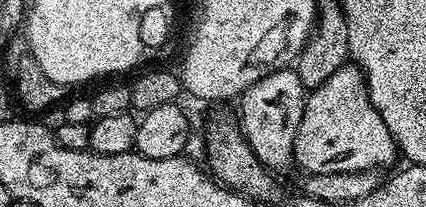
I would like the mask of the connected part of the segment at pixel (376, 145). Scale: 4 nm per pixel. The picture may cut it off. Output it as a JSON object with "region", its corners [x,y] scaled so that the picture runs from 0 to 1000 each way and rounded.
{"region":[[[836,309],[796,324],[777,382],[718,464],[688,696],[690,783],[707,792],[718,841],[885,826],[892,797],[913,797],[930,758],[937,758],[932,676],[908,633],[899,556],[880,536],[857,415],[857,357]]]}

